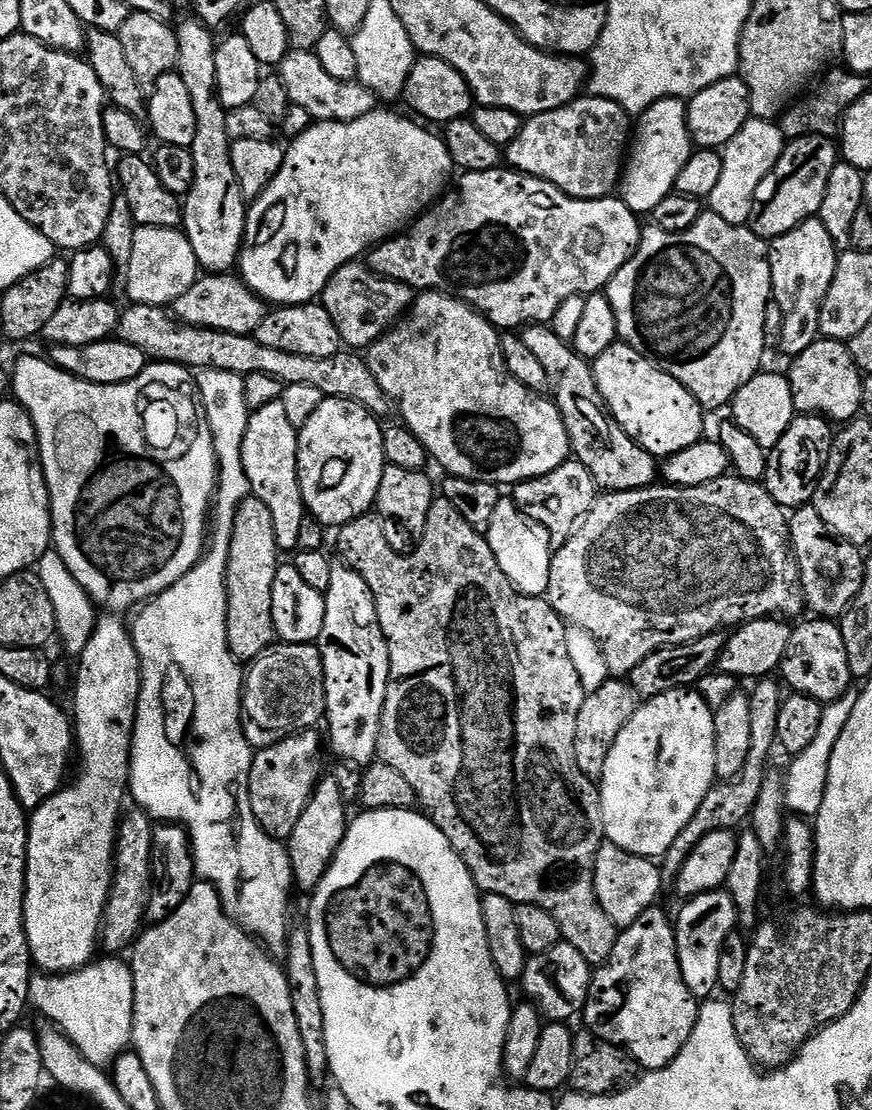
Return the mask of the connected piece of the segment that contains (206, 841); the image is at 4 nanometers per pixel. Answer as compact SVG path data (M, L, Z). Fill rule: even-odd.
M206 368L199 375L198 387L214 438L218 465L214 507L210 512L210 543L199 562L181 580L174 582L174 586L147 601L135 613L136 621L130 624L132 641L138 650L142 670L136 730L132 734L130 796L140 803L137 805L153 821L183 824L192 842L196 876L216 886L220 901L224 903L224 913L245 932L263 941L269 949L283 949L290 931L288 895L294 892L292 867L287 847L281 841L267 836L258 826L254 810L250 810L248 775L254 748L248 745L244 728L240 725L244 672L241 661L228 650L226 634L228 595L224 575L228 565L232 527L238 506L250 495L246 470L242 466L242 438L246 438L250 413L246 406L244 377L226 370Z

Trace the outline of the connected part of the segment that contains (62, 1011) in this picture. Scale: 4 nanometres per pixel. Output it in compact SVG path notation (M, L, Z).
M116 956L103 958L74 972L33 973L28 982L28 1005L48 1018L89 1062L104 1068L132 1044L136 1007L131 965Z

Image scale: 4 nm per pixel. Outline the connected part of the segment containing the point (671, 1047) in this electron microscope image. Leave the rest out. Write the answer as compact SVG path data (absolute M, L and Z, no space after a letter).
M653 906L617 935L612 956L595 969L582 1020L603 1043L624 1048L641 1069L655 1070L678 1058L694 1034L699 1013L700 1004L690 994L676 957L673 917Z

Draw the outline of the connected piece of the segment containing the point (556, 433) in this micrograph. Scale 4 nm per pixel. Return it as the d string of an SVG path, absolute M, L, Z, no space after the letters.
M421 291L419 295L412 301L412 307L388 329L384 335L379 336L366 350L366 359L370 370L374 374L374 378L378 378L378 386L382 386L382 390L388 395L389 401L400 411L399 419L405 428L409 428L418 438L418 442L422 442L422 446L426 446L429 457L433 461L437 460L445 469L447 475L457 476L458 478L470 478L471 480L481 480L482 482L490 482L497 486L515 486L524 480L533 480L539 476L550 474L554 470L558 470L558 466L562 466L570 458L572 447L568 441L566 434L566 426L562 422L562 414L557 410L555 403L547 395L532 392L525 384L518 382L518 378L514 378L514 374L510 374L510 370L504 361L502 354L502 346L500 345L501 333L484 319L484 315L476 309L471 308L465 300L460 300L456 296L448 296L444 292Z

